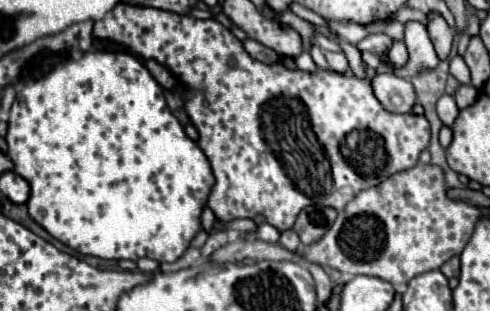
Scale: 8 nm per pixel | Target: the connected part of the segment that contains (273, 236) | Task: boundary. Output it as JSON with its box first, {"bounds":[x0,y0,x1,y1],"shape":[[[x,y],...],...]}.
{"bounds":[247,222,279,242],"shape":[[[265,222],[265,224],[259,224],[257,230],[249,232],[247,238],[251,238],[251,240],[263,240],[263,242],[279,242],[279,232],[273,230],[273,226],[269,226]]]}

